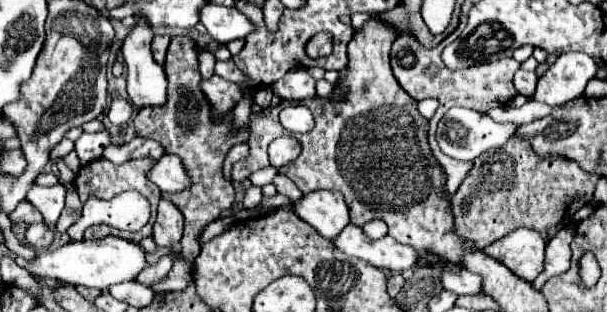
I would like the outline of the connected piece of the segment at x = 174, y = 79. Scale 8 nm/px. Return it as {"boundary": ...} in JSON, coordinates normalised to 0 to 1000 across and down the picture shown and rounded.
{"boundary":[[[283,119],[273,196],[270,196],[273,260],[277,260],[277,311],[267,343],[234,343],[221,375],[224,433],[237,446],[257,446],[267,458],[273,490],[300,503],[300,522],[316,567],[313,606],[300,619],[267,619],[267,631],[280,638],[303,689],[303,747],[298,766],[298,821],[318,843],[329,814],[328,756],[333,734],[366,696],[386,651],[386,593],[369,567],[366,535],[376,484],[405,452],[412,413],[399,420],[399,433],[379,433],[379,369],[372,369],[362,394],[349,375],[349,343],[329,285],[329,228],[326,228],[326,176],[320,163],[320,131],[313,119]]]}

